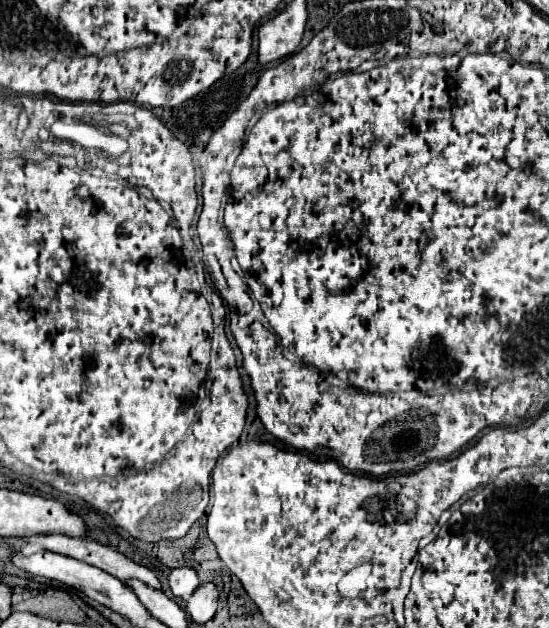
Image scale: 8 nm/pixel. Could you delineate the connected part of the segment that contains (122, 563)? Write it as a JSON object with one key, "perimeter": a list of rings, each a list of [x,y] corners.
{"perimeter":[[[40,535],[40,537],[32,537],[30,541],[38,541],[40,547],[44,547],[48,551],[54,551],[54,553],[60,553],[66,557],[74,557],[88,565],[96,565],[98,569],[114,575],[120,581],[138,579],[138,581],[146,583],[148,587],[160,591],[160,581],[152,569],[134,563],[126,555],[122,555],[116,549],[102,545],[94,539],[74,539],[68,535]]]}

